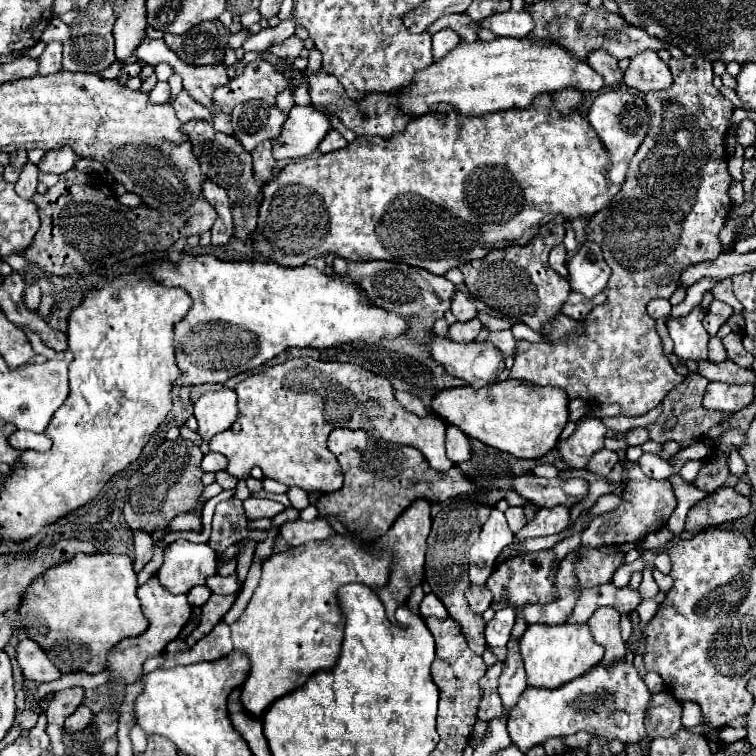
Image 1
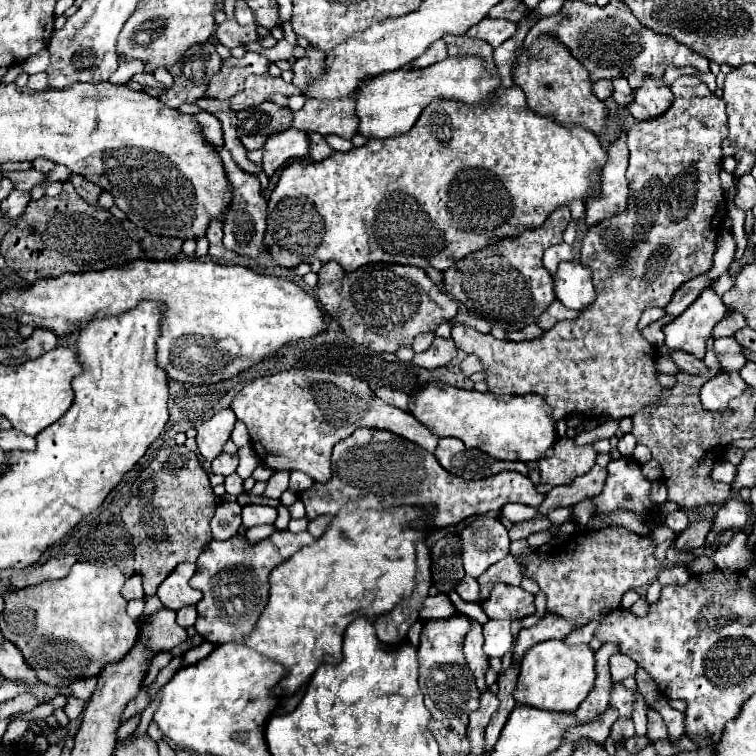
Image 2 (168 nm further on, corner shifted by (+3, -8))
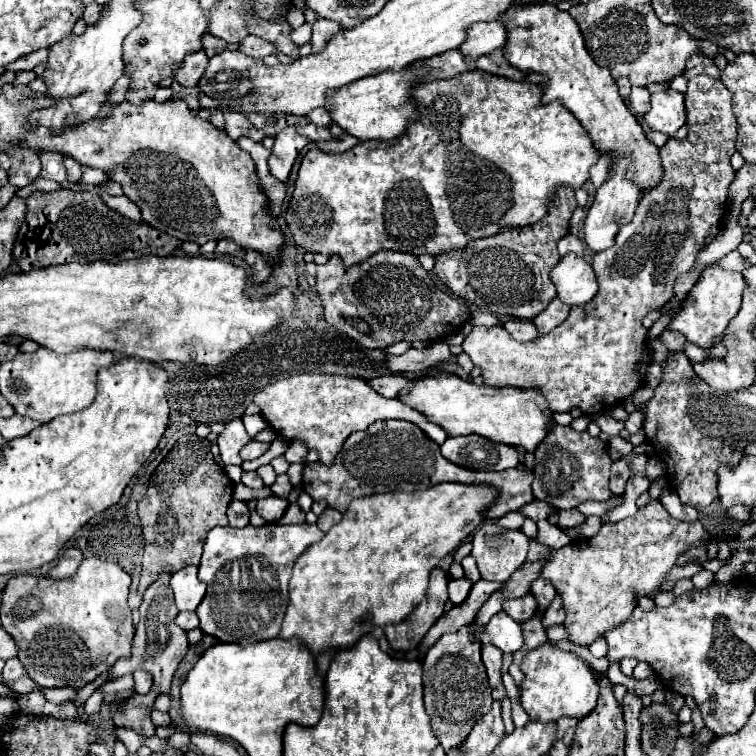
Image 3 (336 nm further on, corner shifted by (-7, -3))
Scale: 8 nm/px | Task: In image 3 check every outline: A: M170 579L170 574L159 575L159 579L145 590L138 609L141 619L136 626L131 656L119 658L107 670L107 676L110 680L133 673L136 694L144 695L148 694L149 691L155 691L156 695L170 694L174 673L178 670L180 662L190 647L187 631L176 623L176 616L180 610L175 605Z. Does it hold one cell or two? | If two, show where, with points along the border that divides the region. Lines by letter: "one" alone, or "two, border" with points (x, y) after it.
A: two, border (133, 673), (137, 669), (147, 671), (152, 678), (151, 690)

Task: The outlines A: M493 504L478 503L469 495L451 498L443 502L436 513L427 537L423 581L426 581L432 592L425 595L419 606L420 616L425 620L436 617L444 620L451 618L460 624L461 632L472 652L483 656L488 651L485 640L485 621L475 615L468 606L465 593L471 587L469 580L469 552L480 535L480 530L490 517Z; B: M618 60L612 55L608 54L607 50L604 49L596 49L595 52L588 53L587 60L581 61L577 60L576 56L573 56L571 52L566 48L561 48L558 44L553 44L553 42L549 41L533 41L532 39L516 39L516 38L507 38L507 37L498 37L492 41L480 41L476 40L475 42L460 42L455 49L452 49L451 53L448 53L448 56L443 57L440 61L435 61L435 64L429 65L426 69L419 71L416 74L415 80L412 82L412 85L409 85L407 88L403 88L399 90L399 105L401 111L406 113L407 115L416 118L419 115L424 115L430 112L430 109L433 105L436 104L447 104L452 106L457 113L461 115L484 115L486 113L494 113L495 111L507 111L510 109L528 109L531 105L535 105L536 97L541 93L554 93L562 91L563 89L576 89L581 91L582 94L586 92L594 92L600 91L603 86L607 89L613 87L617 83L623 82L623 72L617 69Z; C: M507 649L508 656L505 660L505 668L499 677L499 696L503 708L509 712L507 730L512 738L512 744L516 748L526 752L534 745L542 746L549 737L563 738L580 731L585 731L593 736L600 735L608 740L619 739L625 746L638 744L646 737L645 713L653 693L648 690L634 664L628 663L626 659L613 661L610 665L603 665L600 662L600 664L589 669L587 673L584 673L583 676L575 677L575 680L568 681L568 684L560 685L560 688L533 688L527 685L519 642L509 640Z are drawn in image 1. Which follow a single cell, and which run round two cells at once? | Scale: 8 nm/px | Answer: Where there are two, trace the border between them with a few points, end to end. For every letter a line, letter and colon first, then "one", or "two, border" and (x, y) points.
A: two, border (431, 593), (440, 601), (449, 617)
B: two, border (587, 60), (587, 63), (602, 78), (604, 85)
C: two, border (528, 686), (515, 702), (511, 712)

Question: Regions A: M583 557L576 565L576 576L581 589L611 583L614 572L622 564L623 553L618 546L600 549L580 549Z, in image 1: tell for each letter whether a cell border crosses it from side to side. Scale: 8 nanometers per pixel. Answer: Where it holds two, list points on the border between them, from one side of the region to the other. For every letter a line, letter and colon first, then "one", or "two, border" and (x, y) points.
A: one

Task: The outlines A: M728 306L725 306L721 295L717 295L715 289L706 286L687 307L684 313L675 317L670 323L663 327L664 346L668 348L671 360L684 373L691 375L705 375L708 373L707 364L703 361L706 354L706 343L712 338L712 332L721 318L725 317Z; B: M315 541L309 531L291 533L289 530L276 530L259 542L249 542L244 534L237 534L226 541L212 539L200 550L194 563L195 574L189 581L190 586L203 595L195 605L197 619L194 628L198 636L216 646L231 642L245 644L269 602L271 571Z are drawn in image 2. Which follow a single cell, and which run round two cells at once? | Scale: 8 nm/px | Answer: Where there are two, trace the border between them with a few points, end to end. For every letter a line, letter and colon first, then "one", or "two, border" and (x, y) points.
A: two, border (670, 350), (675, 348), (685, 350), (702, 360)
B: one

